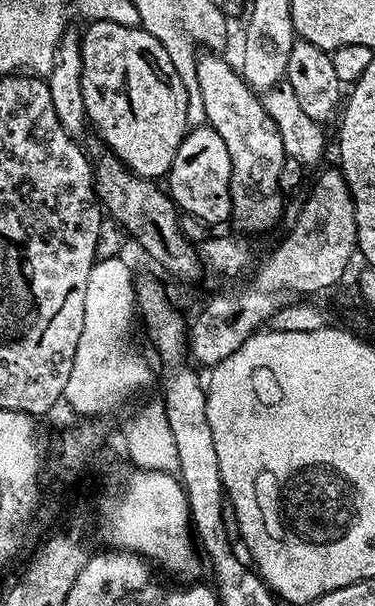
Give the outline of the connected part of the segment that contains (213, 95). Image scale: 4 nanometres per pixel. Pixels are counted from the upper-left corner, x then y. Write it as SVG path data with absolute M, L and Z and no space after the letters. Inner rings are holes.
M203 54L198 57L196 62L197 80L200 83L201 96L204 99L205 114L207 115L206 123L213 130L217 130L217 134L221 134L221 138L224 140L225 146L229 150L229 158L231 159L231 220L235 222L239 220L240 229L238 228L238 231L240 233L251 234L247 232L263 232L266 228L273 227L283 216L283 200L285 200L285 193L279 189L279 175L281 174L281 166L283 165L285 155L282 148L281 134L277 130L277 122L273 122L273 118L269 118L263 101L256 94L256 91L251 89L250 85L243 80L242 75L240 75L234 67L231 69L221 57L223 56L219 54Z

